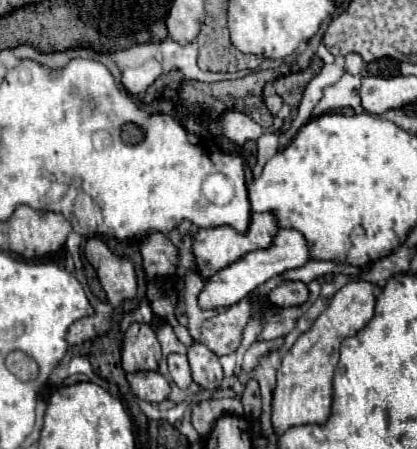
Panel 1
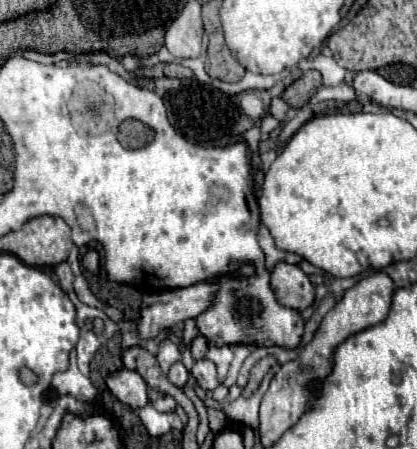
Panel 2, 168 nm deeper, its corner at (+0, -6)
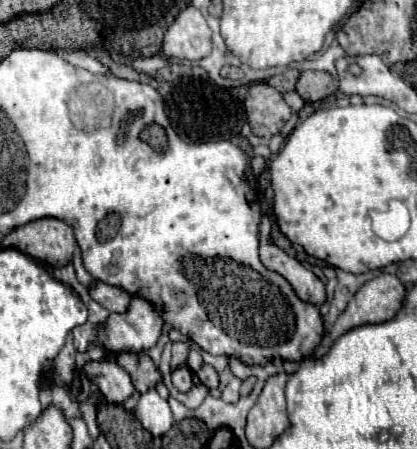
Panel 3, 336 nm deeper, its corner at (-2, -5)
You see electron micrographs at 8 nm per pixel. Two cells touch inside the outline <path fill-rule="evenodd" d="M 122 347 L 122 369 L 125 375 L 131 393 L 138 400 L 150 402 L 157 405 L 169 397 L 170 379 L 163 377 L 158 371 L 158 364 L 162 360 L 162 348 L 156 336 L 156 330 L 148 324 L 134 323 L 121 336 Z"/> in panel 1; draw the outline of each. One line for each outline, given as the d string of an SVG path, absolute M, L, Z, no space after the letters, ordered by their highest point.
M134 323L121 336L123 374L138 371L158 371L162 348L156 330L148 324Z
M138 371L124 374L131 393L138 400L157 405L169 397L170 379L163 377L159 371Z

